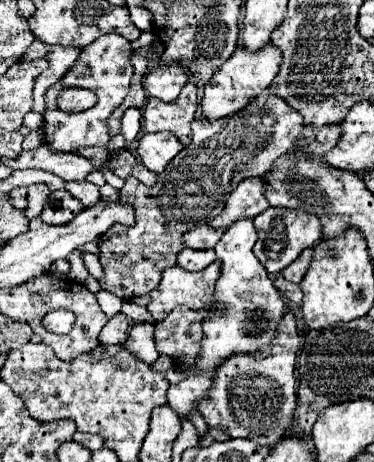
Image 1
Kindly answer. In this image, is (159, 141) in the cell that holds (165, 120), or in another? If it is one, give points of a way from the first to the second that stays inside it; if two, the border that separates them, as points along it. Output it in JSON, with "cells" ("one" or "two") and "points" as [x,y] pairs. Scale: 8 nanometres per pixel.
{"cells":"two","points":[[145,133],[154,133],[161,131],[171,132],[180,141],[180,144],[182,144],[182,146],[185,147]]}

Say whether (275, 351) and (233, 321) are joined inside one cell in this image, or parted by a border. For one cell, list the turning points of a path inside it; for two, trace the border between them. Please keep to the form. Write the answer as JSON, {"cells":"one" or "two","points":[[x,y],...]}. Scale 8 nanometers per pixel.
{"cells":"two","points":[[213,374],[216,368],[226,358],[232,356],[232,354],[255,352],[272,342],[277,336],[280,320],[285,311],[288,310]]}

